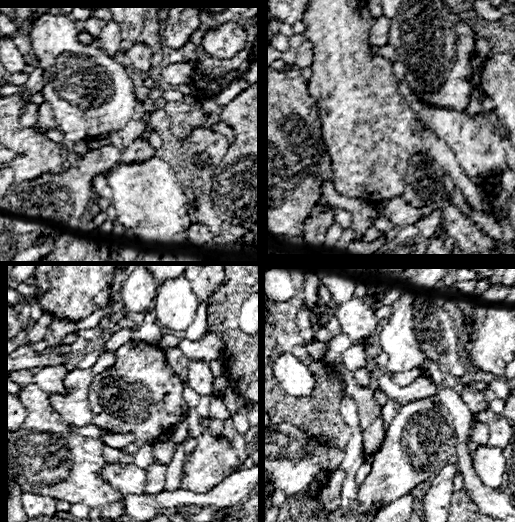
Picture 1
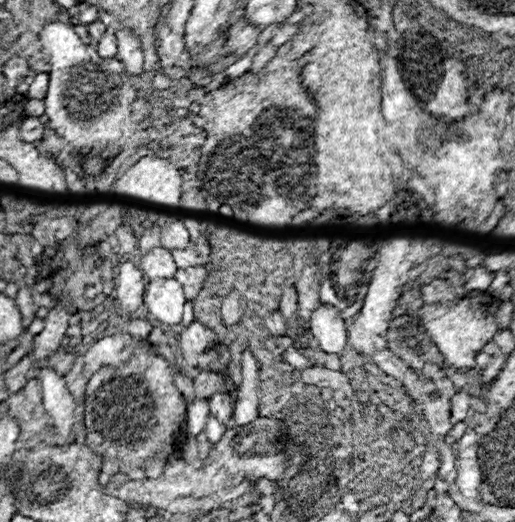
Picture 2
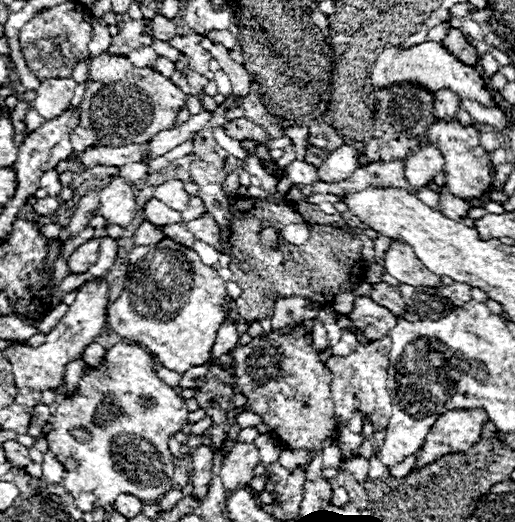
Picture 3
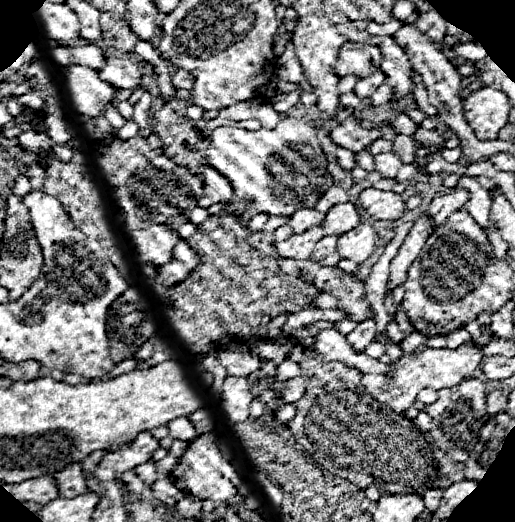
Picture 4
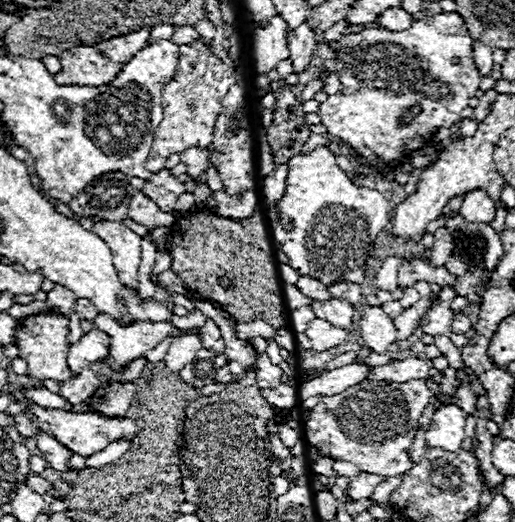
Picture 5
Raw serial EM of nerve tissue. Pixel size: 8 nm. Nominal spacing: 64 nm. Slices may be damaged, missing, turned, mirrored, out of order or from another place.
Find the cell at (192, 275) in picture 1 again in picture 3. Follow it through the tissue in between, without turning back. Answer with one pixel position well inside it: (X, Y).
(195, 207)

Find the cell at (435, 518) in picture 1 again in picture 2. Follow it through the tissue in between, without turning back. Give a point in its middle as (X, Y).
(431, 463)

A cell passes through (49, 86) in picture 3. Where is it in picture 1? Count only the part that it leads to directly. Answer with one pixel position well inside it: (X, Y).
(49, 378)

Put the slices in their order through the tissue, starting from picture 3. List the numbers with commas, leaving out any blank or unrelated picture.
3, 5, 4, 2, 1

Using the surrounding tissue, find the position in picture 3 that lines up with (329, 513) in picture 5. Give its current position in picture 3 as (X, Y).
(150, 16)

